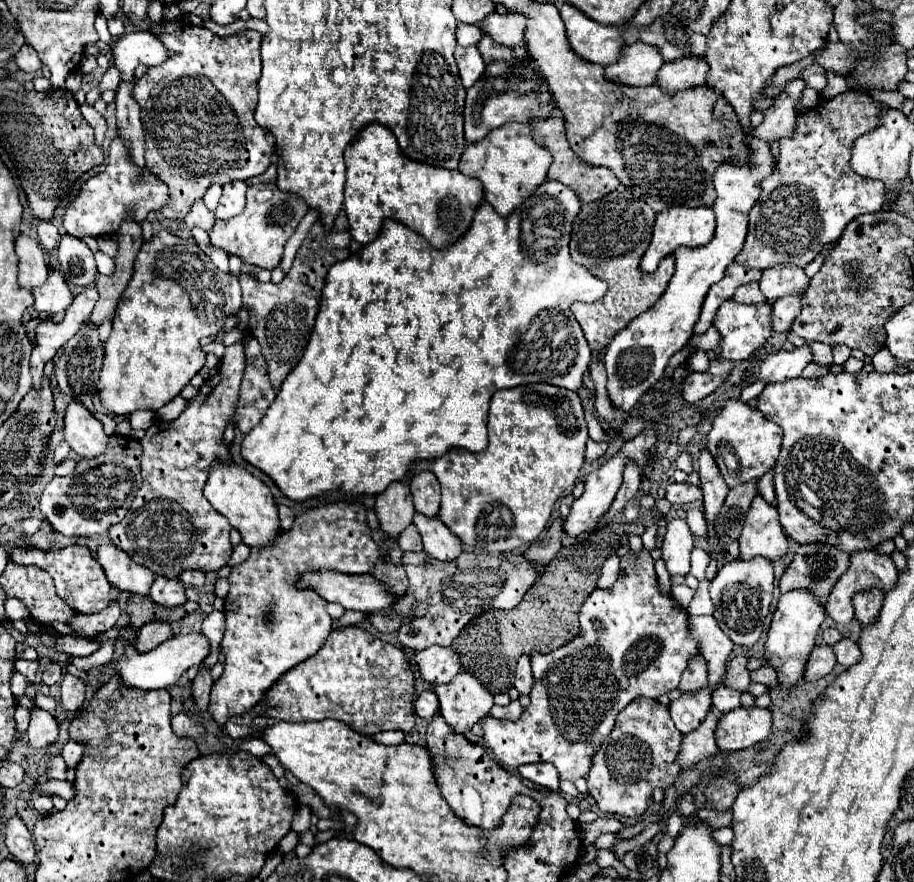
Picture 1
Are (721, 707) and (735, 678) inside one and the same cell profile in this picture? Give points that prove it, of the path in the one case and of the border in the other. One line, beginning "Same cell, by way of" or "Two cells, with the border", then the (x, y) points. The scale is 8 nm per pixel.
Two cells, with the border (720, 686), (731, 687), (731, 689), (736, 689), (737, 691), (742, 692)

